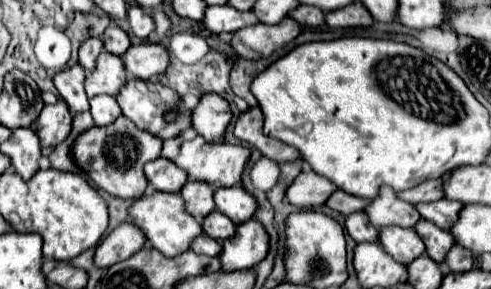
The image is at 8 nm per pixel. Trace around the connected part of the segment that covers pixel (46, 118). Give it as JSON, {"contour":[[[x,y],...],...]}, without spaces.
{"contour":[[[58,100],[56,104],[44,106],[38,120],[34,120],[30,128],[34,128],[34,132],[40,136],[44,148],[58,146],[68,138],[72,128],[72,114],[68,110],[68,104],[64,100]]]}

